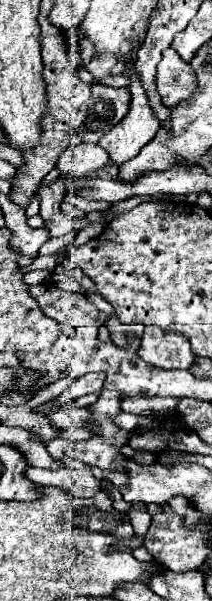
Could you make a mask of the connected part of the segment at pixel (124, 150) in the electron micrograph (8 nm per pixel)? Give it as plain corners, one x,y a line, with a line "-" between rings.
132,62
126,64
124,74
132,80
132,84
130,84
130,94
132,94
130,110
128,110
126,118
120,120
102,138
102,142
98,142
98,146
102,146
110,154
110,162
116,166
134,158
142,150
142,146
146,146
156,136
156,132
160,128
158,120
152,114
152,108
148,106
148,96
140,84
138,74
134,72

